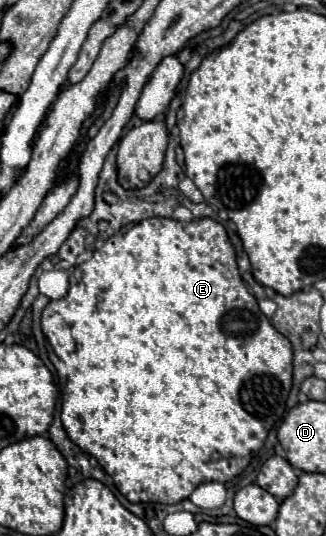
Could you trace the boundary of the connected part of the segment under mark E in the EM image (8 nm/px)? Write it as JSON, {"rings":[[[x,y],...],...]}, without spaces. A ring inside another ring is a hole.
{"rings":[[[147,218],[147,220],[141,220],[141,222],[137,222],[137,224],[127,224],[127,226],[123,226],[123,228],[121,228],[117,234],[113,234],[99,250],[95,250],[93,256],[91,256],[87,262],[83,262],[81,266],[77,264],[77,266],[71,270],[71,274],[69,274],[69,292],[67,292],[67,296],[61,298],[61,300],[51,300],[51,302],[45,306],[45,312],[43,312],[43,316],[41,316],[41,328],[43,328],[45,340],[49,342],[49,346],[51,346],[51,350],[53,350],[51,354],[55,354],[55,358],[53,358],[51,362],[53,362],[53,366],[55,366],[57,378],[59,378],[59,390],[61,390],[61,396],[63,396],[61,420],[63,420],[63,426],[65,426],[65,432],[67,432],[69,440],[75,442],[85,454],[97,458],[99,466],[113,478],[117,490],[119,490],[129,502],[177,504],[177,502],[189,498],[191,492],[193,492],[199,484],[203,484],[203,482],[211,482],[211,480],[215,480],[215,482],[229,482],[229,480],[233,480],[239,472],[245,470],[245,466],[247,466],[247,464],[253,460],[253,456],[261,450],[261,446],[263,446],[263,442],[265,442],[265,438],[267,438],[267,432],[275,426],[275,422],[277,422],[277,420],[283,416],[283,412],[285,412],[285,400],[287,400],[289,390],[291,390],[291,370],[293,370],[293,368],[291,368],[291,360],[293,360],[291,344],[289,344],[289,340],[287,340],[283,334],[275,332],[275,328],[271,326],[271,322],[261,314],[261,310],[259,310],[259,306],[257,306],[257,300],[247,292],[247,288],[245,288],[245,284],[243,284],[241,276],[239,276],[237,260],[235,260],[235,250],[233,250],[233,246],[231,246],[229,238],[227,238],[227,232],[225,232],[225,228],[223,228],[219,222],[215,222],[215,220],[211,220],[211,218],[199,218],[199,220],[191,220],[191,222],[177,222],[177,220],[171,220],[171,218]]]}

